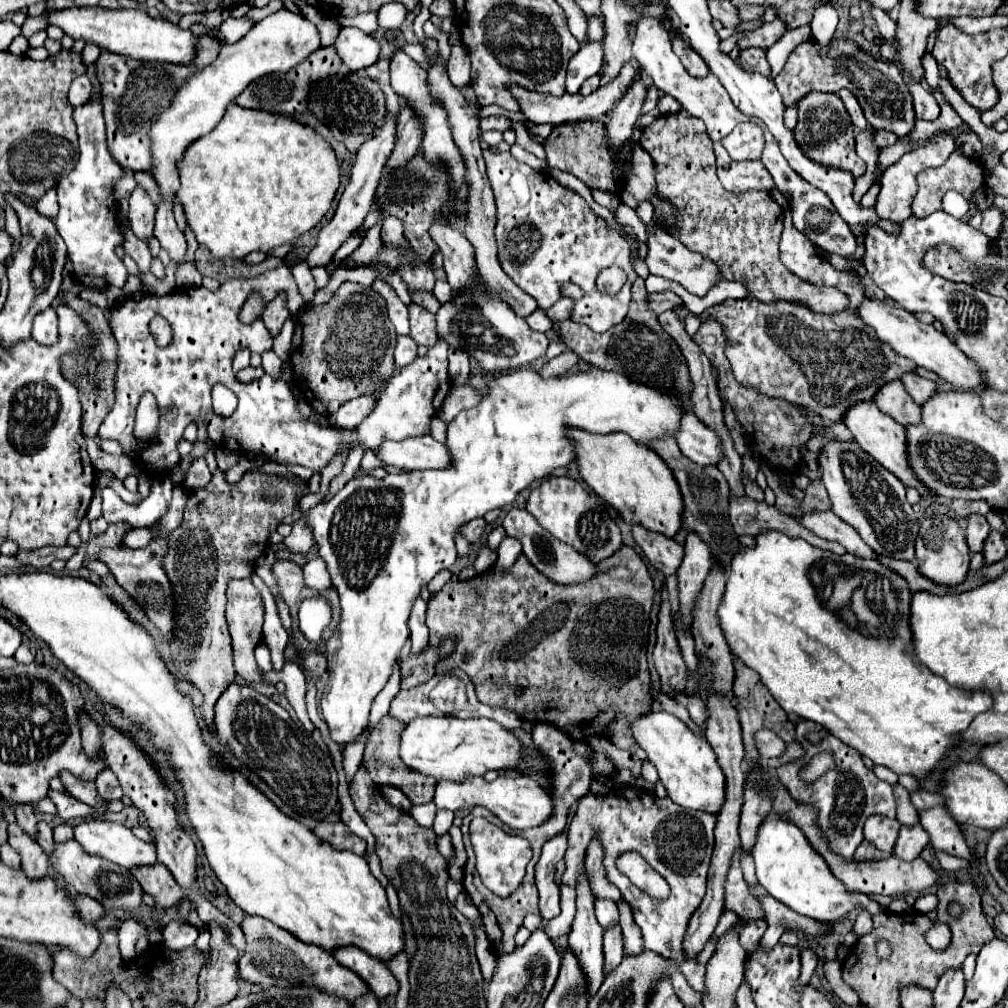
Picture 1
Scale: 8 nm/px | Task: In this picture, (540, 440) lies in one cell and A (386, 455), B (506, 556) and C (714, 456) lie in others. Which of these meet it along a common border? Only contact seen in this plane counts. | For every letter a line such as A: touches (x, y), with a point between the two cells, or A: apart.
A: touches (436, 469)
B: apart
C: touches (679, 423)

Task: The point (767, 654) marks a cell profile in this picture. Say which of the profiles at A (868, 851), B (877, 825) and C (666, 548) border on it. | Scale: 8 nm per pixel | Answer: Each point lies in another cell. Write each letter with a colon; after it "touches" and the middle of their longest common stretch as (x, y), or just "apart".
A: apart
B: apart
C: apart

